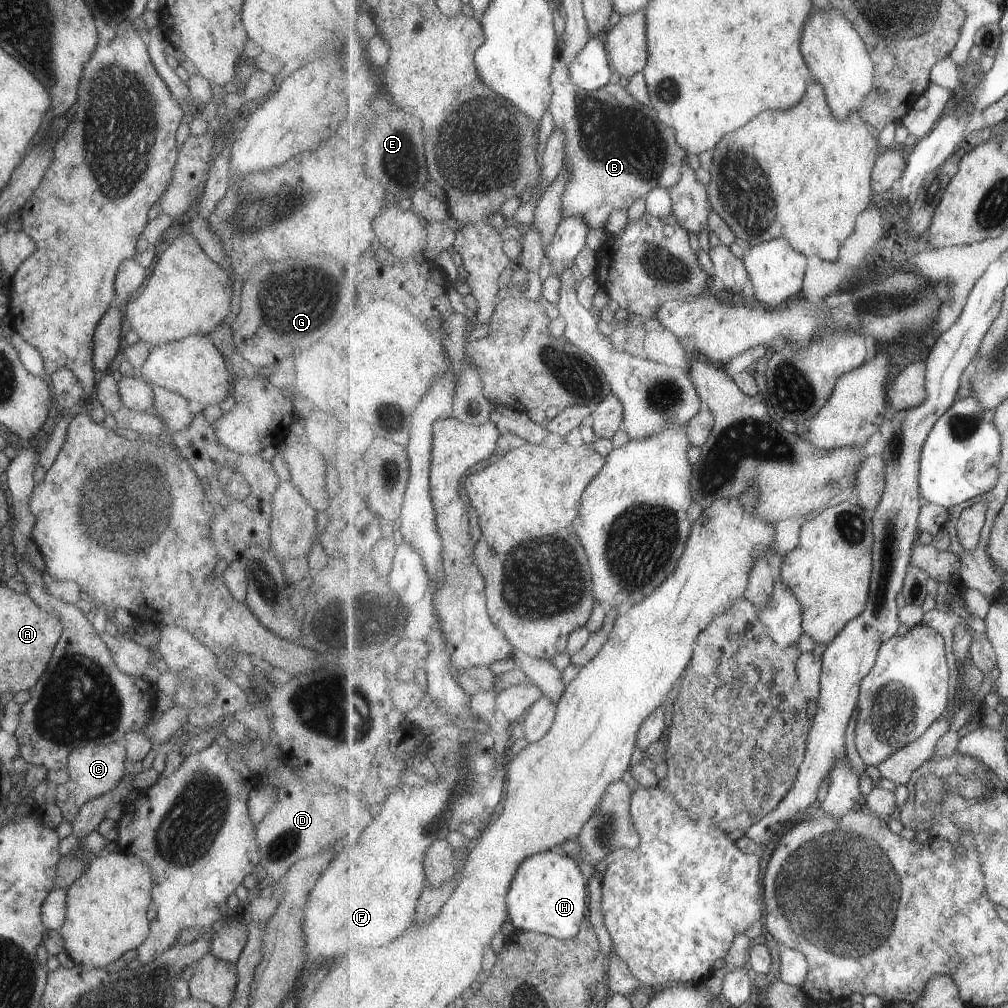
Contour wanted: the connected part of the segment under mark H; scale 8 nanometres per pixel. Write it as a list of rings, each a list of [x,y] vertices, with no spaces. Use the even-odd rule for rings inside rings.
[[[558,848],[526,858],[515,873],[508,892],[508,909],[516,929],[545,933],[567,940],[577,936],[587,918],[589,882],[579,866],[579,858],[567,856]]]

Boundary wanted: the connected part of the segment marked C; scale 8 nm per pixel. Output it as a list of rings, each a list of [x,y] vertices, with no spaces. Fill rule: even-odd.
[[[119,742],[72,750],[67,757],[68,781],[56,786],[54,796],[55,806],[61,811],[63,820],[71,823],[85,801],[111,790],[124,775],[127,765],[126,750]]]

